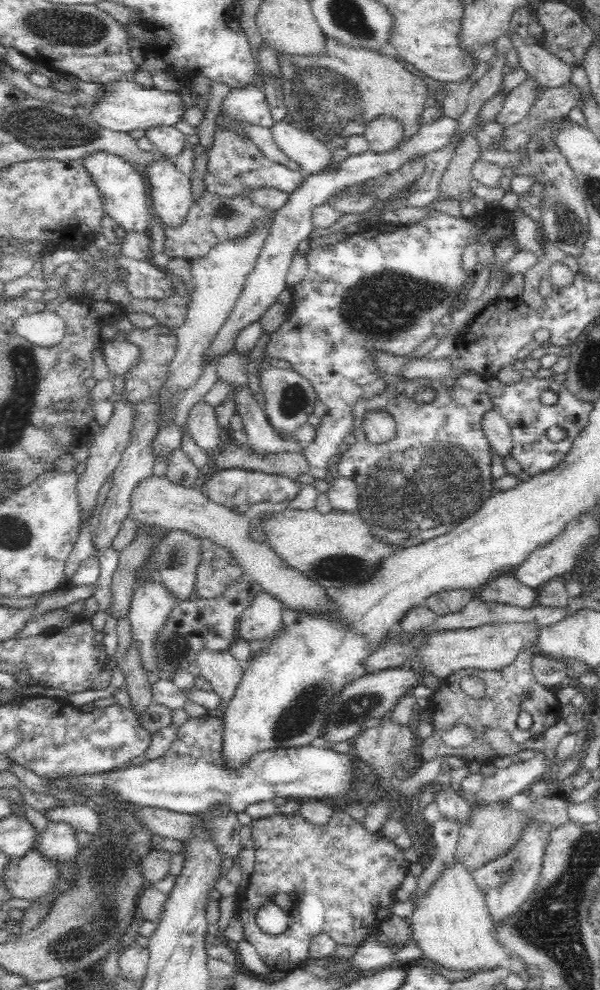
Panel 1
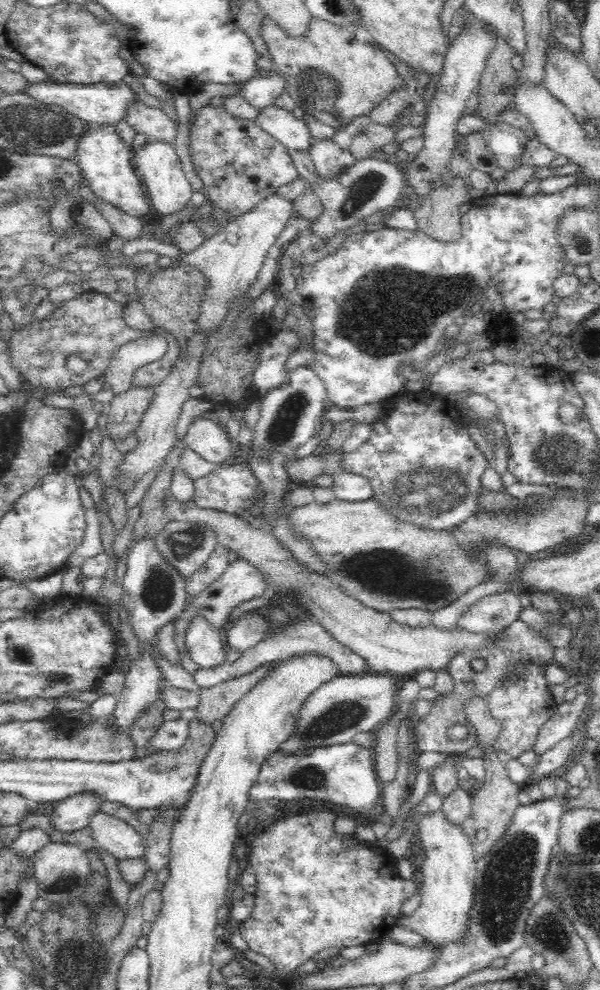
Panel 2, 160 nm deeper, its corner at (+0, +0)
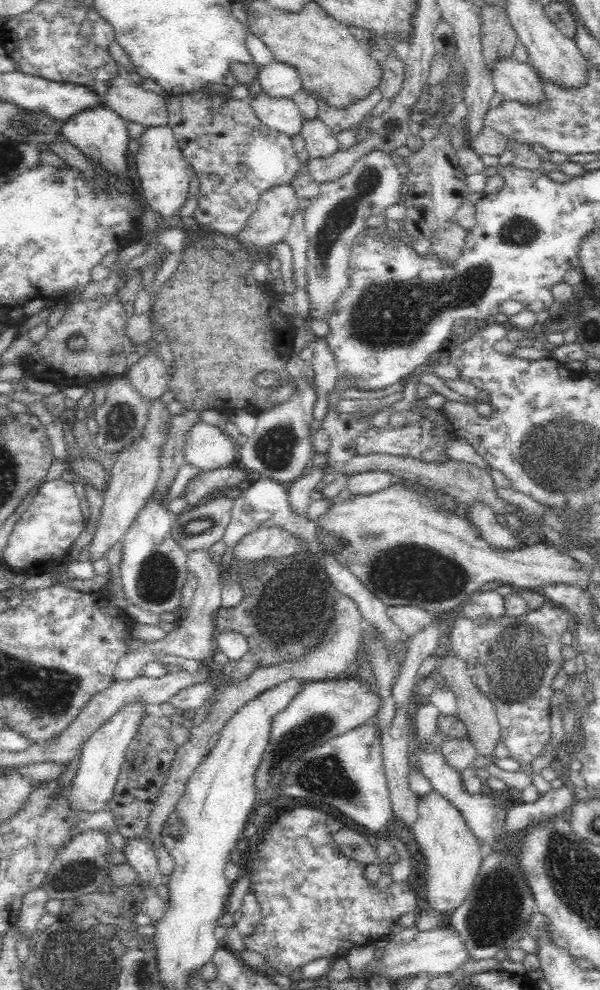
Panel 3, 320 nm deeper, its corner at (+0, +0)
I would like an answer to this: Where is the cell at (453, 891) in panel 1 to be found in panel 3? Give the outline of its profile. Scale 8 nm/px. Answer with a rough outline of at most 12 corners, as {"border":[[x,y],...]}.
{"border":[[434,789],[412,831],[426,856],[426,908],[449,917],[485,849]]}

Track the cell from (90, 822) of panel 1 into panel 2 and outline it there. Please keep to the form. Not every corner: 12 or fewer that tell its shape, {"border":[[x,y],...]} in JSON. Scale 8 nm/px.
{"border":[[102,811],[92,815],[91,836],[116,859],[144,858],[143,835]]}

